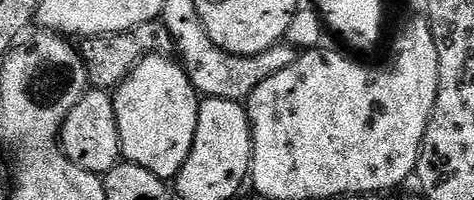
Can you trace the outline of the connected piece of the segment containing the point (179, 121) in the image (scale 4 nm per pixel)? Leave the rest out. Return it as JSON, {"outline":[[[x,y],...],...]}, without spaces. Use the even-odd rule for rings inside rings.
{"outline":[[[168,55],[143,57],[115,90],[112,102],[118,115],[123,160],[146,167],[146,171],[158,175],[166,183],[171,182],[182,163],[186,163],[186,155],[190,155],[201,103],[184,66]]]}

